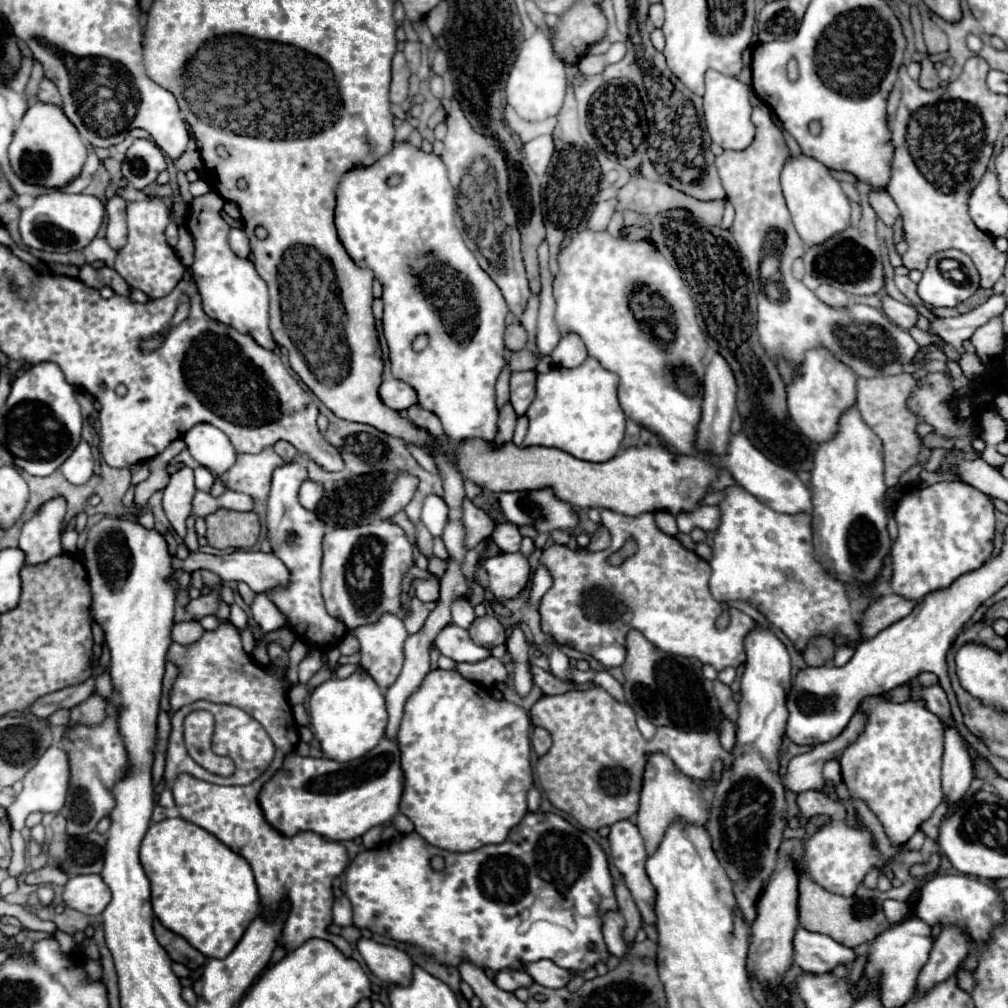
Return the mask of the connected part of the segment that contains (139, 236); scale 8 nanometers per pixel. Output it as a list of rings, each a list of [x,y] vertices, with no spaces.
[[[148,197],[144,201],[130,201],[126,207],[127,243],[118,251],[114,269],[126,279],[130,287],[144,291],[150,299],[168,295],[182,279],[186,267],[180,263],[174,249],[164,239],[164,229],[170,223],[170,209],[160,197]]]

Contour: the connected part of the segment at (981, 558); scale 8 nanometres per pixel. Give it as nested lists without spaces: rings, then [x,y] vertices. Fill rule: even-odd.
[[[940,481],[930,487],[914,487],[908,491],[896,513],[894,519],[898,523],[898,539],[892,545],[890,557],[892,557],[892,589],[894,593],[906,597],[906,599],[922,599],[932,591],[946,589],[954,579],[960,575],[966,575],[970,571],[976,571],[990,559],[994,551],[994,531],[996,531],[996,517],[994,517],[994,503],[988,495],[980,493],[978,489],[962,483],[962,481]]]

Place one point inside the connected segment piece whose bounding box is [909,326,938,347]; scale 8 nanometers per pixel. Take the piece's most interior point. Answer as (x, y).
(922, 338)

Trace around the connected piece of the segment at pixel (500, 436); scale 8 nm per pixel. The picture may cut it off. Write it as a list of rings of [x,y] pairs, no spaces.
[[[508,403],[502,411],[500,411],[500,419],[498,419],[498,433],[496,433],[496,439],[490,443],[492,447],[502,447],[504,443],[512,441],[512,433],[514,433],[514,427],[516,427],[516,415],[514,415],[514,409],[512,405]]]

